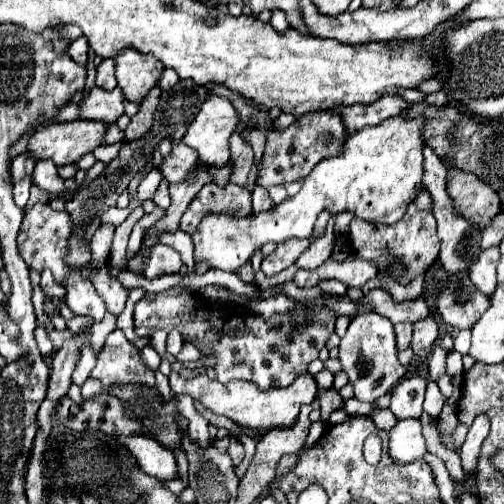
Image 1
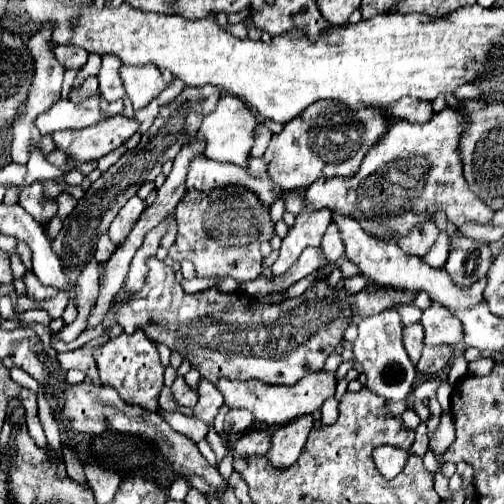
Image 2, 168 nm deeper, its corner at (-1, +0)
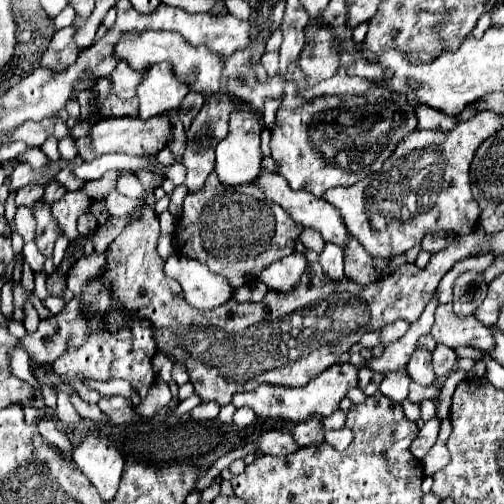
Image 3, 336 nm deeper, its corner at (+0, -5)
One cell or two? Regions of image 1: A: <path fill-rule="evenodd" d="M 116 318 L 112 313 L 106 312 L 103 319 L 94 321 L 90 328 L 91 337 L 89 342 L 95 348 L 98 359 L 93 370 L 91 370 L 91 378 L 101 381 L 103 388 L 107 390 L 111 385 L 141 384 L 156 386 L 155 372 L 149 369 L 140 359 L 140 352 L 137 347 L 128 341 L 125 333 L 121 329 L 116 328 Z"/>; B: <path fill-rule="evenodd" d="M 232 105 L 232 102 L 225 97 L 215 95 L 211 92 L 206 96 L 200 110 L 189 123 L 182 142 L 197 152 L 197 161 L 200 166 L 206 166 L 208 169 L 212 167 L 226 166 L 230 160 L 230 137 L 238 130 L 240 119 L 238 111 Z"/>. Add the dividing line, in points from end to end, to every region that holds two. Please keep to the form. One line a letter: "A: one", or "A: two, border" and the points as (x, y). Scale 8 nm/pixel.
A: two, border (115, 327), (105, 338), (97, 353)
B: one

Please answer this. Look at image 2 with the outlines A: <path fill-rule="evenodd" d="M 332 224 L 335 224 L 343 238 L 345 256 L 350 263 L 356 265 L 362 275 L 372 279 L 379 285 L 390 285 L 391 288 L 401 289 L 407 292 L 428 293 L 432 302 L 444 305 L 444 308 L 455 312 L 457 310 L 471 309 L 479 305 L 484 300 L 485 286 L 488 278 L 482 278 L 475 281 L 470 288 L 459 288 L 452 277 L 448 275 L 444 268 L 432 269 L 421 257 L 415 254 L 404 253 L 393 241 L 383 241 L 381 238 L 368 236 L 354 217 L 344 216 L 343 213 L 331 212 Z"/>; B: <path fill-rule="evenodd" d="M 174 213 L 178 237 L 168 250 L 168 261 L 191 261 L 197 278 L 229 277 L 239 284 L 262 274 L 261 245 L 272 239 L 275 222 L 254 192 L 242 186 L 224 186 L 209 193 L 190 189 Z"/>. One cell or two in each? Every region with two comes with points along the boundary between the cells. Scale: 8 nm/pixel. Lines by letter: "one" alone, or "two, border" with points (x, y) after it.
A: one
B: one

